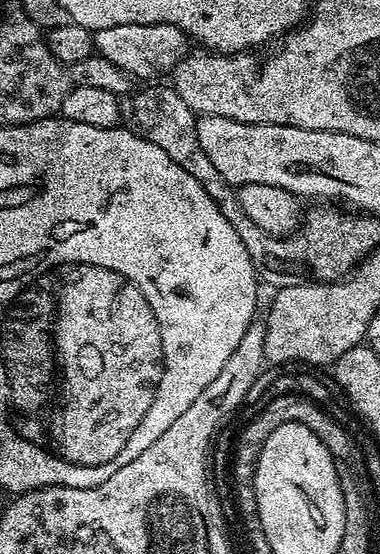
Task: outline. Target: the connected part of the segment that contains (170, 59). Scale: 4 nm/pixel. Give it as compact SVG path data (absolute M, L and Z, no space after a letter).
M137 23L110 25L110 29L98 29L92 37L92 46L95 54L101 55L106 61L110 61L110 65L122 69L136 81L140 81L140 79L156 81L159 80L156 79L159 75L167 76L174 69L174 65L178 65L178 61L188 58L190 54L188 43L190 44L190 36L182 29L178 29L174 25L166 25L165 23L159 23L158 25L138 25Z

